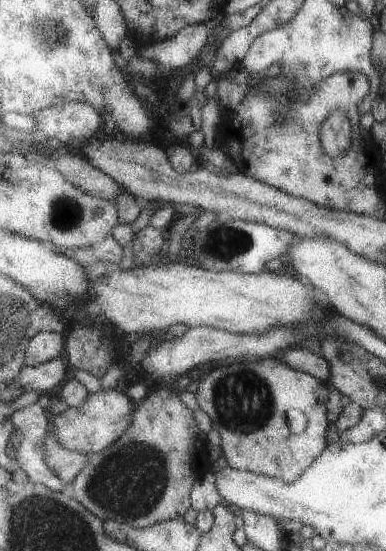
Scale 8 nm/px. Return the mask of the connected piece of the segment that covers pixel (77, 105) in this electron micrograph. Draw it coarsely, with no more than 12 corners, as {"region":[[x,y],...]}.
{"region":[[85,101],[43,111],[40,131],[86,142],[103,127],[103,111]]}

